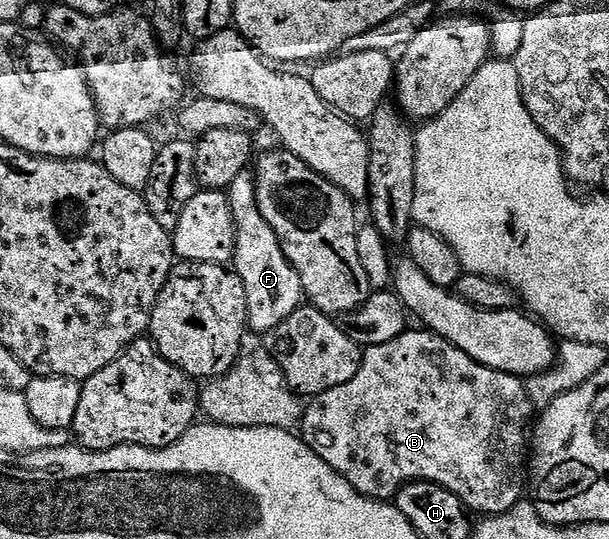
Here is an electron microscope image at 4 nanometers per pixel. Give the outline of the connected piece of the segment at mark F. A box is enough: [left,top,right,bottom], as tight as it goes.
[226,171,305,334]

